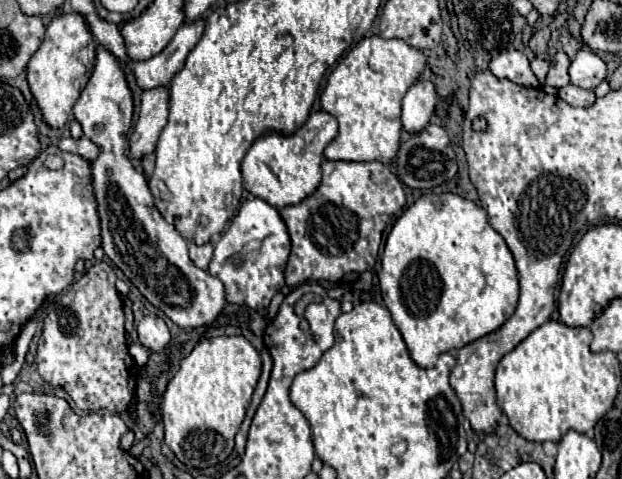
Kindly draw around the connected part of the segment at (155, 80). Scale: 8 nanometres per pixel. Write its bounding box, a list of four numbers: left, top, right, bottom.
[104,21,204,91]

